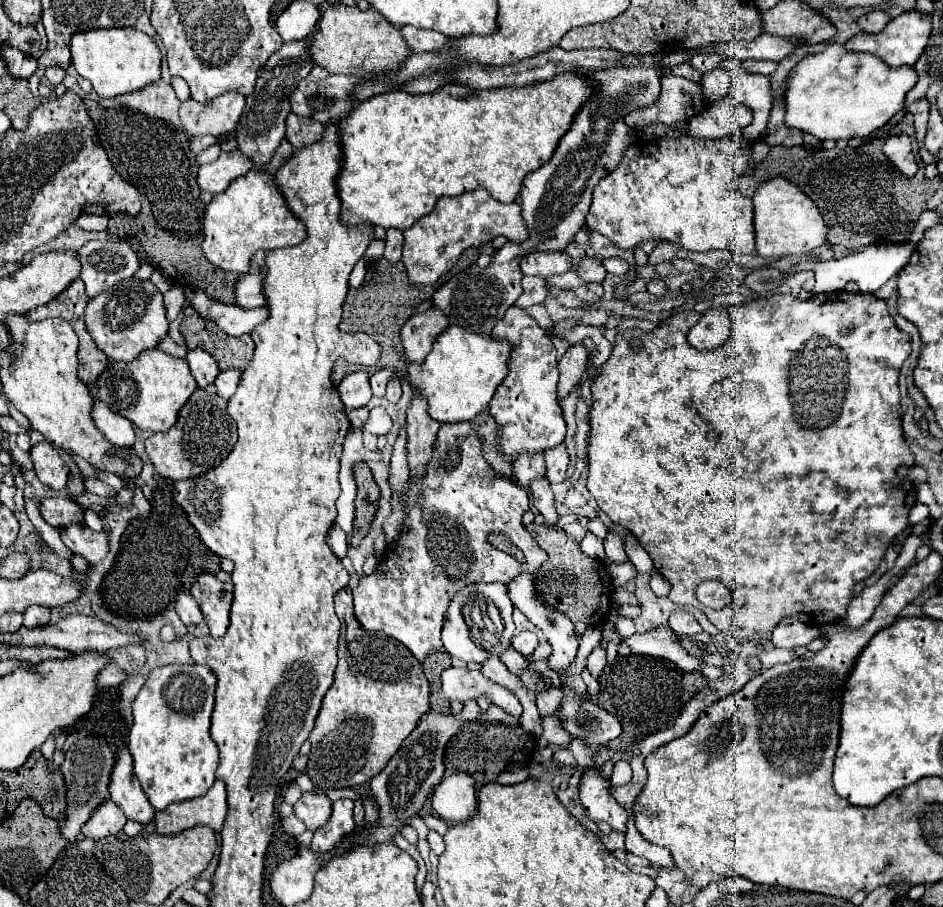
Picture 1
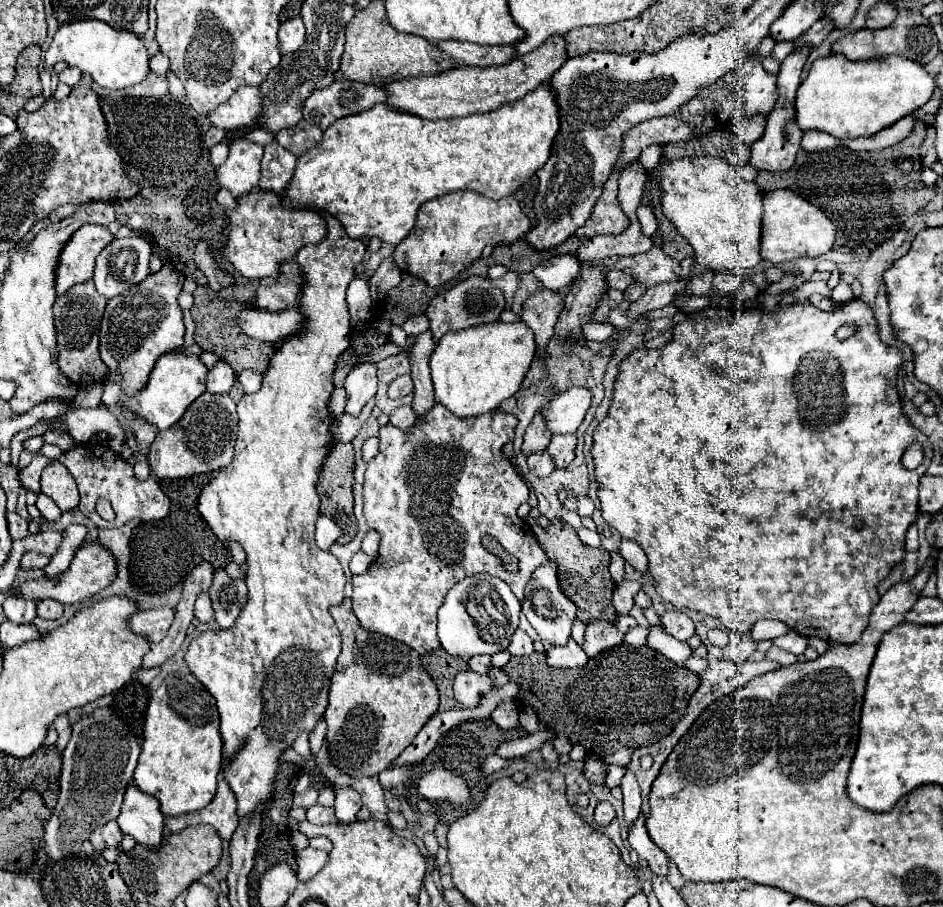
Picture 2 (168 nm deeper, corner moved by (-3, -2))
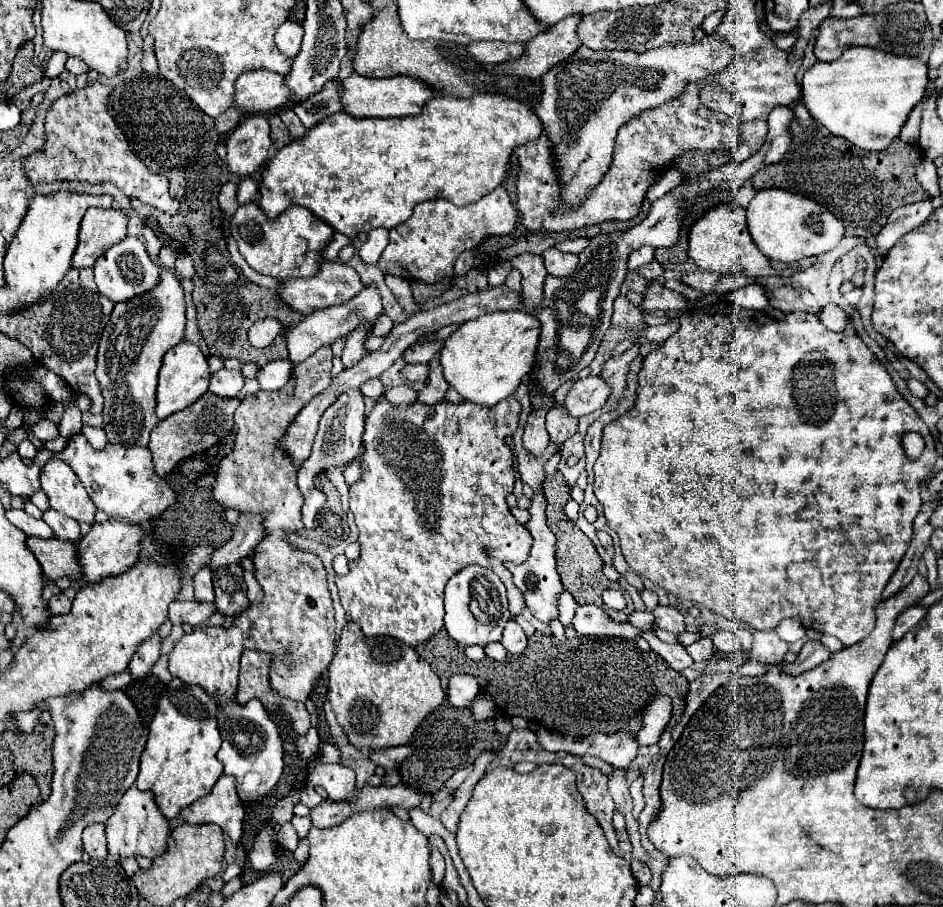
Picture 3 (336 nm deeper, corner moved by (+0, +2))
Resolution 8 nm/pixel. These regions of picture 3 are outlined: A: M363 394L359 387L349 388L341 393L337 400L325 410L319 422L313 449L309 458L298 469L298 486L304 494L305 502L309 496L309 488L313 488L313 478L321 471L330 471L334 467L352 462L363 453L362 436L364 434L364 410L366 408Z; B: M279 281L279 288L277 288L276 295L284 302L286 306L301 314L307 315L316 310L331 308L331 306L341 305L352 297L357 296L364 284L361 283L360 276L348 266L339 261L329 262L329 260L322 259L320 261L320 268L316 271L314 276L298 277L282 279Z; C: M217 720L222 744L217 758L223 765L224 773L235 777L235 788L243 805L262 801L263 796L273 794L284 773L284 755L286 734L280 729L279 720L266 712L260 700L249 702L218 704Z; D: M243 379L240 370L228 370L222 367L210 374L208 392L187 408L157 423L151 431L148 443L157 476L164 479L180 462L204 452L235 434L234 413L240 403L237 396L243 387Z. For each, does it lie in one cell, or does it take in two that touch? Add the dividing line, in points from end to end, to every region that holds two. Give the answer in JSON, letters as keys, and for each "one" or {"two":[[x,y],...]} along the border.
{"A":"one","B":"one","C":"one","D":{"two":[[208,391],[210,390],[222,397],[236,397]]}}

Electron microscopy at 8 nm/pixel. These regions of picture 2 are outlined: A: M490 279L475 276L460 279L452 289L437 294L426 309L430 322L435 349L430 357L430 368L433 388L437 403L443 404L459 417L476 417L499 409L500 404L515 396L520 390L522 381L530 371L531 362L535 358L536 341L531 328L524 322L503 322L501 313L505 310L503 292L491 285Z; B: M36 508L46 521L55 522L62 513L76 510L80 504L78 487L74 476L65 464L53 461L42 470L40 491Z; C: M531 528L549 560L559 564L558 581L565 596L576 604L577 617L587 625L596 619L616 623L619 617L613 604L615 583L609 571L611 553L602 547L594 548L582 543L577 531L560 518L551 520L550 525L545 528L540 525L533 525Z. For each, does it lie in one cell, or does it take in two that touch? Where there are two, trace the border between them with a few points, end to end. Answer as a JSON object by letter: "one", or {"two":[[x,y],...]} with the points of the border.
{"A":{"two":[[498,320],[465,327],[458,331],[449,331],[436,344]]},"B":{"two":[[40,489],[52,500],[63,512]]},"C":"one"}

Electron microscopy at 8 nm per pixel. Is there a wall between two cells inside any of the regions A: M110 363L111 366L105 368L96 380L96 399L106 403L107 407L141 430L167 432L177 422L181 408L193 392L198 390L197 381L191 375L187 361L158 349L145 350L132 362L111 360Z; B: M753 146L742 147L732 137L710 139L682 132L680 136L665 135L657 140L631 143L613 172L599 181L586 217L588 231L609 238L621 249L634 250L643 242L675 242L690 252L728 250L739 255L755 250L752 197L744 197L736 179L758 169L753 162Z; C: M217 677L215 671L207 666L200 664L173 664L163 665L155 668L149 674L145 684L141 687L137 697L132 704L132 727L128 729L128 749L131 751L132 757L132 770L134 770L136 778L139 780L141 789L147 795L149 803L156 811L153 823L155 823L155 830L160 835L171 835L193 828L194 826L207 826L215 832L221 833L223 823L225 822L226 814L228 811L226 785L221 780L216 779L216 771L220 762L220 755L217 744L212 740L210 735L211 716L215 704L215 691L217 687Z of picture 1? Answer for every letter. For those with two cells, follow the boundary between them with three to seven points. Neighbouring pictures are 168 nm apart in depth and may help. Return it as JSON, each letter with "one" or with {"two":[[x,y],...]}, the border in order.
{"A":"one","B":"one","C":{"two":[[216,779],[202,795],[173,802],[167,807],[156,811]]}}

